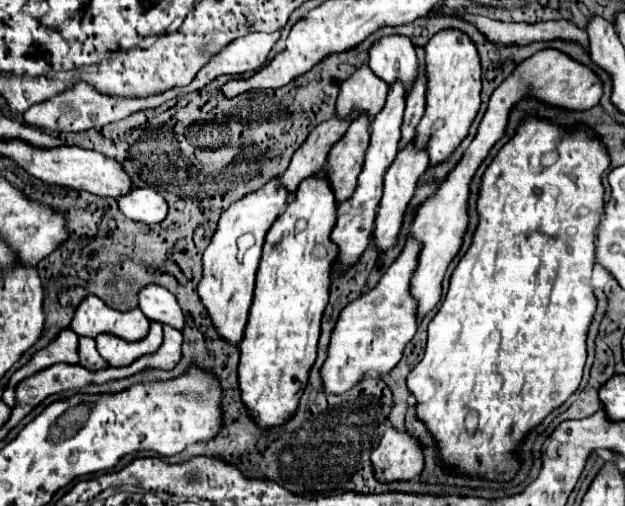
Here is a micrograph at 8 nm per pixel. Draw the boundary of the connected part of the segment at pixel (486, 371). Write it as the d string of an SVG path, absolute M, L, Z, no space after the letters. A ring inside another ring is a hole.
M527 118L517 134L503 146L503 150L495 156L491 166L487 168L483 182L481 182L481 192L477 200L477 210L479 210L479 226L473 234L473 244L465 252L465 256L459 260L451 282L449 282L449 292L445 296L445 302L441 304L439 312L435 318L429 322L429 340L425 348L423 360L409 372L407 376L407 388L411 396L415 396L417 404L417 420L425 424L429 434L433 436L435 448L437 448L437 458L439 464L445 470L451 470L455 474L465 474L465 476L483 476L487 480L499 480L499 482L509 482L517 470L521 468L521 460L517 456L523 440L527 434L537 428L547 414L551 414L555 408L559 408L577 388L583 376L583 366L587 358L585 350L585 338L587 330L595 312L595 296L591 288L591 272L595 264L595 230L601 220L599 212L603 208L603 184L601 184L601 174L609 168L609 154L605 146L601 144L599 138L591 134L589 128L575 128L573 132L565 132L561 128L555 128L547 120L537 120L537 118ZM545 156L555 156L551 164L543 164ZM469 412L479 414L479 430L475 436L469 436L465 432L465 416Z

